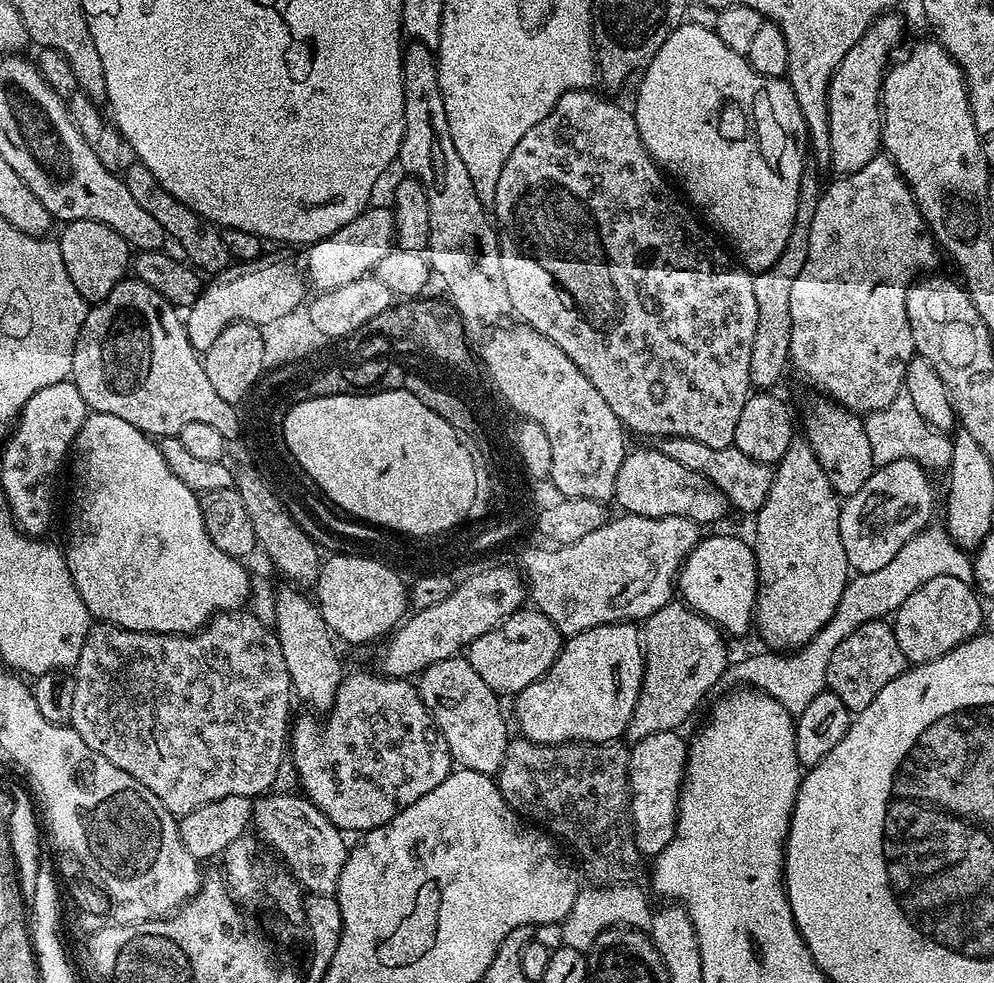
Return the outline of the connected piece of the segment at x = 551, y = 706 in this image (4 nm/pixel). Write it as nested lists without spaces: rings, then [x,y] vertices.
[[[635,623],[603,624],[602,626],[594,626],[590,630],[575,632],[573,636],[567,637],[561,643],[558,658],[552,663],[550,670],[546,670],[544,676],[540,677],[539,680],[536,680],[530,686],[526,686],[526,690],[516,693],[514,703],[516,703],[516,724],[520,727],[519,735],[525,740],[533,740],[539,744],[570,744],[573,742],[581,744],[605,744],[607,740],[619,741],[627,733],[628,723],[634,714],[634,706],[638,702],[638,694],[640,693],[643,677],[644,645],[642,643],[641,629]]]

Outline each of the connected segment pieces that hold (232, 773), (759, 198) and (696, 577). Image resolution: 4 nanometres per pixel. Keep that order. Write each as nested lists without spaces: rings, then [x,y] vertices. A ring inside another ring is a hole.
[[[244,610],[219,613],[200,631],[179,636],[161,632],[135,632],[113,624],[96,622],[88,629],[86,642],[82,642],[82,654],[78,654],[72,676],[74,710],[70,710],[70,727],[79,734],[82,742],[86,742],[86,746],[90,746],[90,750],[98,750],[98,754],[102,754],[106,762],[114,762],[118,770],[126,770],[126,774],[142,782],[150,794],[158,794],[162,806],[166,806],[166,810],[177,818],[190,814],[190,810],[198,810],[198,806],[206,806],[206,802],[218,802],[218,798],[255,798],[265,795],[272,787],[280,764],[286,760],[286,749],[290,744],[288,711],[294,700],[290,670],[286,670],[286,658],[282,658],[282,646],[275,631],[269,625],[267,628],[258,617],[247,616],[246,613]]]
[[[685,22],[678,25],[668,35],[666,42],[662,42],[658,54],[654,54],[654,58],[648,63],[647,68],[643,69],[639,80],[640,89],[636,92],[636,108],[634,107],[636,129],[657,168],[667,173],[678,185],[679,191],[686,197],[687,203],[709,225],[712,223],[717,228],[715,231],[721,237],[724,235],[728,239],[727,247],[731,249],[735,259],[743,267],[755,274],[774,266],[774,262],[778,262],[778,254],[782,254],[782,250],[786,250],[786,242],[790,242],[790,230],[794,226],[794,214],[798,210],[798,190],[802,182],[802,174],[806,170],[804,152],[806,156],[806,145],[808,144],[806,122],[802,118],[802,110],[798,110],[798,98],[794,98],[794,90],[789,86],[787,79],[758,74],[758,70],[754,70],[750,66],[747,55],[730,50],[730,46],[726,46],[726,42],[722,42],[722,38],[718,38],[715,30]]]
[[[705,535],[680,567],[678,592],[683,603],[701,612],[729,637],[744,636],[754,624],[756,611],[756,554],[751,543],[736,536]]]

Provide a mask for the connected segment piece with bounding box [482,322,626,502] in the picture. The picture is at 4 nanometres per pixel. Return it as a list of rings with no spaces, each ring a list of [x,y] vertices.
[[[515,323],[509,328],[497,326],[491,329],[490,335],[483,341],[485,344],[482,368],[492,388],[517,417],[538,422],[538,426],[546,430],[546,435],[550,437],[550,462],[552,463],[550,484],[560,491],[561,497],[611,501],[616,494],[618,469],[622,466],[626,455],[624,425],[616,417],[614,410],[610,410],[606,398],[602,398],[602,394],[594,390],[594,382],[590,382],[590,378],[586,378],[586,374],[578,370],[578,366],[553,340],[538,334],[538,330],[534,330],[529,324]]]

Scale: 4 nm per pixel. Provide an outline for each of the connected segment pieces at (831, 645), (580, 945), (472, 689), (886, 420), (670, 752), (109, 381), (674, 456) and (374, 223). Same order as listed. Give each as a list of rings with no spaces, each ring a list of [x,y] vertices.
[[[925,527],[924,531],[917,532],[914,538],[906,542],[898,550],[896,556],[890,558],[890,562],[873,567],[871,570],[856,574],[849,579],[848,585],[842,590],[842,598],[826,626],[818,630],[818,634],[795,654],[781,654],[776,650],[763,650],[753,656],[745,658],[741,664],[733,663],[730,668],[730,676],[744,686],[751,686],[759,692],[765,692],[770,698],[774,698],[791,714],[798,717],[814,698],[818,698],[820,692],[826,688],[826,666],[830,666],[830,657],[834,650],[858,626],[862,626],[871,620],[882,620],[891,617],[918,590],[933,578],[958,578],[958,582],[972,584],[973,557],[967,551],[960,549],[958,545],[948,537],[943,527]]]
[[[617,882],[611,886],[584,886],[581,887],[570,914],[559,925],[558,931],[564,939],[561,940],[563,947],[587,953],[598,934],[602,934],[607,928],[623,926],[641,930],[651,929],[653,911],[653,905],[648,905],[643,890],[636,882]]]
[[[467,655],[451,656],[442,662],[434,662],[429,668],[419,673],[418,687],[420,697],[428,708],[428,713],[432,716],[432,723],[442,734],[453,761],[466,770],[474,770],[495,777],[502,766],[502,758],[506,758],[510,739],[508,724],[504,721],[503,710],[500,709],[501,697],[494,690],[490,690],[490,686],[486,686],[486,682],[482,682],[478,670],[474,670],[474,666],[470,666]]]
[[[899,392],[888,406],[877,412],[867,413],[863,417],[866,438],[870,438],[870,454],[877,466],[883,466],[895,460],[913,460],[916,465],[925,469],[947,469],[952,457],[953,437],[933,430],[918,414],[910,394]]]
[[[679,731],[650,734],[635,741],[628,754],[628,790],[632,834],[641,857],[654,858],[674,838],[676,811],[680,801],[680,787],[684,781],[684,767],[688,764],[688,744]]]
[[[125,278],[106,294],[106,298],[93,303],[82,322],[82,330],[74,346],[72,359],[73,384],[78,386],[78,394],[93,412],[114,414],[131,426],[137,427],[149,438],[179,436],[182,426],[190,421],[207,422],[224,436],[225,441],[239,441],[242,436],[241,413],[237,405],[226,402],[214,390],[212,380],[206,378],[206,370],[201,353],[190,346],[181,313],[158,290],[150,290],[146,282],[135,278]]]
[[[661,436],[655,441],[657,452],[666,454],[666,458],[686,466],[686,470],[694,470],[694,474],[702,474],[706,482],[710,482],[719,492],[726,494],[729,505],[740,512],[755,514],[768,501],[768,491],[772,486],[773,465],[754,462],[742,454],[735,446],[731,448],[715,448],[702,446],[702,442],[694,442],[694,438],[678,438],[677,436]]]
[[[369,206],[354,218],[342,230],[330,234],[325,240],[311,245],[308,252],[308,268],[306,280],[320,292],[329,292],[338,286],[346,286],[346,282],[354,282],[358,278],[375,273],[378,262],[386,258],[386,254],[394,247],[396,227],[392,217],[392,208],[375,208]]]

